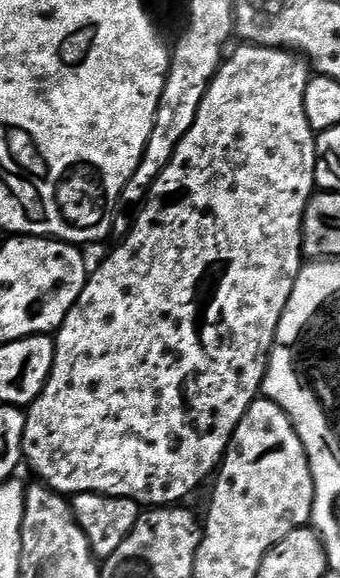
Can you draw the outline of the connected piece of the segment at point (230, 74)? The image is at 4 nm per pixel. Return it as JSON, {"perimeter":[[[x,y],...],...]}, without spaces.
{"perimeter":[[[245,42],[244,47],[240,47],[236,52],[229,54],[221,62],[220,69],[212,79],[212,84],[206,89],[206,97],[202,97],[202,105],[198,109],[198,117],[194,117],[194,125],[190,125],[190,133],[178,141],[174,149],[173,156],[169,163],[161,170],[161,175],[154,181],[135,216],[131,231],[119,240],[120,243],[100,264],[95,264],[94,270],[88,276],[88,284],[82,289],[78,301],[66,313],[66,321],[62,321],[59,331],[55,332],[56,352],[54,353],[54,365],[50,369],[50,377],[42,389],[38,398],[26,408],[24,420],[26,429],[22,437],[22,449],[24,450],[23,462],[26,467],[33,471],[35,478],[41,483],[45,483],[49,489],[56,491],[65,497],[75,497],[94,493],[95,495],[109,495],[110,497],[126,497],[132,499],[145,508],[167,507],[179,504],[184,498],[207,477],[219,468],[224,455],[228,452],[228,447],[232,443],[232,434],[238,429],[242,417],[250,409],[250,405],[261,394],[264,385],[264,375],[268,372],[268,358],[272,356],[272,346],[276,340],[276,330],[282,321],[282,313],[290,301],[290,293],[294,289],[294,281],[298,281],[298,273],[306,262],[304,253],[304,242],[302,241],[302,225],[304,224],[304,214],[311,201],[316,186],[316,136],[317,132],[312,130],[310,121],[306,121],[306,85],[310,78],[310,67],[307,62],[297,52],[285,51],[282,47],[262,47],[255,43]]]}

